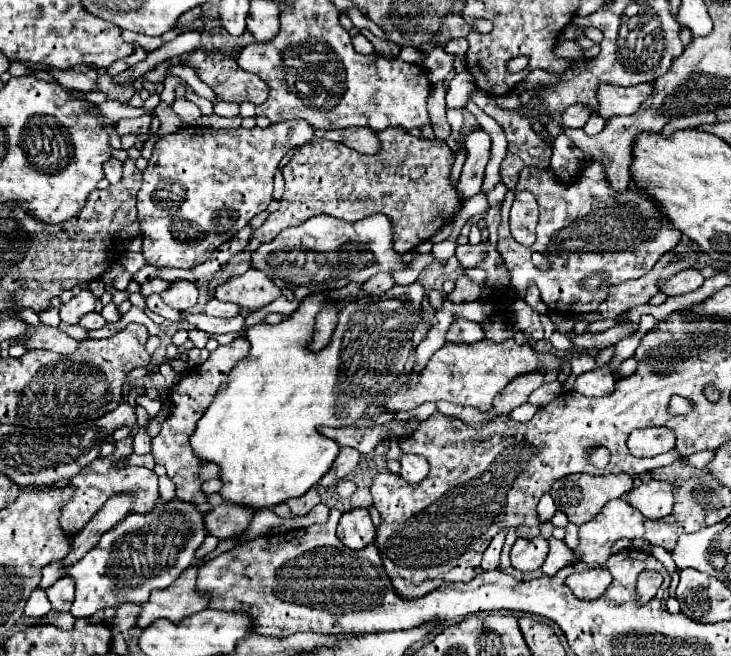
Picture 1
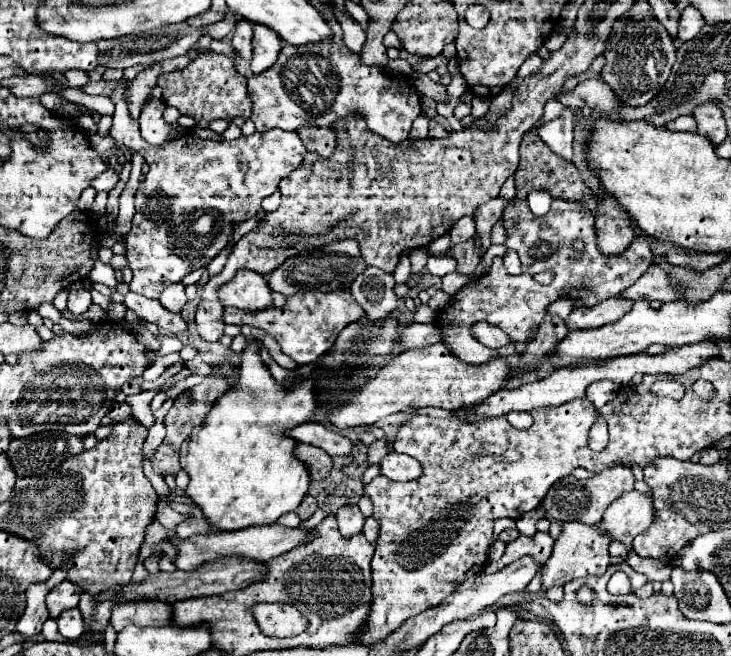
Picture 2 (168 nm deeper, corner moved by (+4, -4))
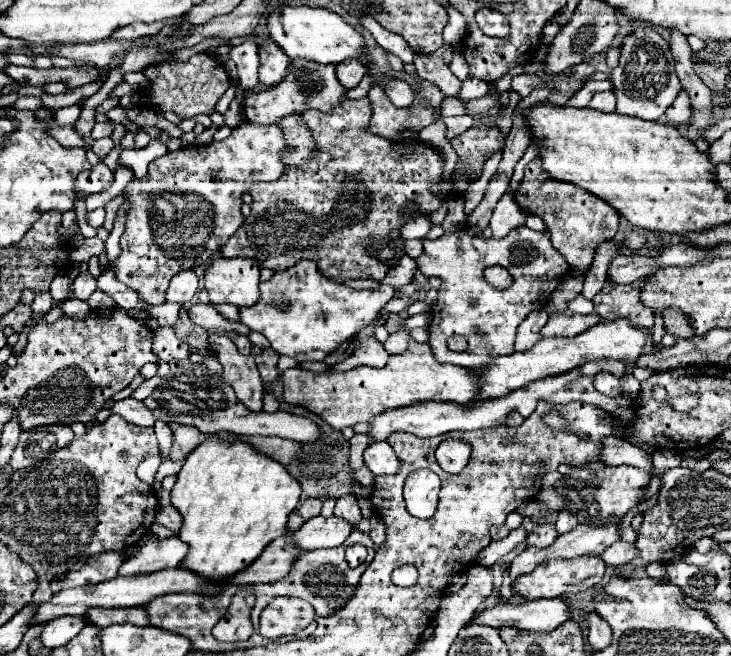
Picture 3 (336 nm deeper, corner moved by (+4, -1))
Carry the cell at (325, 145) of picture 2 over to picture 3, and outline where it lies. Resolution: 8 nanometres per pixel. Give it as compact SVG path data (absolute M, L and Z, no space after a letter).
M291 114L285 120L281 118L277 122L277 126L283 130L283 136L285 136L285 142L287 142L287 152L281 156L283 164L297 166L297 164L307 162L315 154L313 152L315 140L309 134L301 114Z

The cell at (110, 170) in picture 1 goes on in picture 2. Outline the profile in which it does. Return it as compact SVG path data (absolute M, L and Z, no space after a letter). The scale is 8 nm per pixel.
M107 169L107 171L103 171L99 177L95 177L93 179L93 183L91 183L91 187L93 189L97 189L97 191L111 191L113 187L115 187L115 183L117 183L117 173L113 171L113 169Z

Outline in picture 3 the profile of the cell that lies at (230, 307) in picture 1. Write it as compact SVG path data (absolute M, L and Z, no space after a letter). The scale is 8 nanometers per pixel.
M299 260L295 266L275 272L271 280L259 284L261 298L249 308L239 308L241 322L261 332L277 354L291 356L297 362L325 360L343 342L353 340L367 328L393 298L393 288L381 284L379 288L347 288L325 278L313 260Z

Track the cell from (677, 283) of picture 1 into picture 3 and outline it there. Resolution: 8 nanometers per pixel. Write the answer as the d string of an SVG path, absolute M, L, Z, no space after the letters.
M605 284L603 290L595 296L593 304L595 304L595 314L603 322L625 318L635 328L653 330L653 316L643 308L639 290L633 286Z

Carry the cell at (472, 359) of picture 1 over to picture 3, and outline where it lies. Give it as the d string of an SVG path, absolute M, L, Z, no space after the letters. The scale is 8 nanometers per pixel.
M409 340L409 348L403 354L389 356L389 364L385 368L371 368L371 366L357 366L347 372L325 372L315 374L303 368L285 370L283 372L283 400L291 406L303 406L313 414L321 416L331 428L343 430L345 426L355 426L357 422L367 422L375 412L383 412L383 408L403 408L417 402L455 402L467 404L475 396L475 376L471 370L453 364L439 364L427 344L419 344Z

